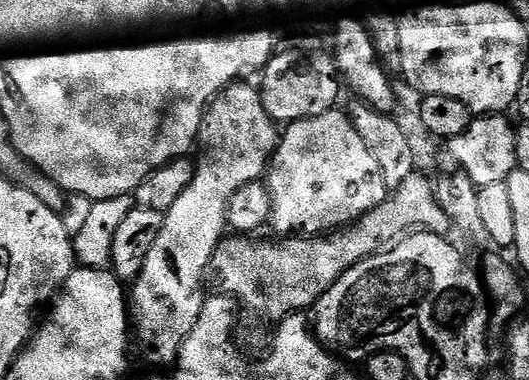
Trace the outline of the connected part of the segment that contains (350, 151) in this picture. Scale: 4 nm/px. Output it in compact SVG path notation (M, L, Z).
M334 111L327 115L319 115L315 119L303 119L295 124L288 126L280 134L277 142L277 150L273 152L273 160L269 162L267 170L267 188L271 195L271 207L273 208L273 216L271 218L271 229L277 235L300 235L302 237L319 237L336 233L339 229L346 229L349 225L355 225L361 220L363 215L367 215L371 211L375 211L375 207L379 207L387 200L387 190L383 183L383 171L379 171L379 163L375 163L371 151L367 151L367 146L363 144L363 139L359 139L359 133L355 131L352 120L348 116L345 117L341 111Z

